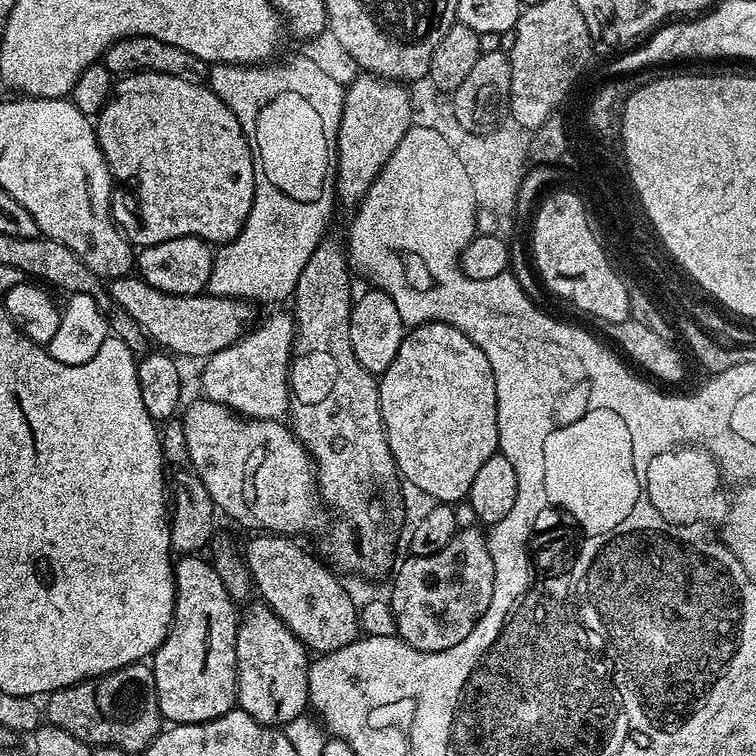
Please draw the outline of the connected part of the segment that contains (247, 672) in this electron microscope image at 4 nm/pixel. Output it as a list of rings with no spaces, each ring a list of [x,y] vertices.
[[[263,602],[249,603],[248,609],[243,609],[242,615],[238,620],[238,627],[236,629],[236,703],[239,711],[250,714],[260,724],[267,724],[269,726],[285,726],[290,723],[292,719],[305,715],[306,709],[309,707],[308,703],[308,665],[310,663],[309,649],[305,648],[304,643],[296,637],[288,629],[285,624],[278,618],[278,614],[274,614],[274,610],[270,610],[268,605]]]

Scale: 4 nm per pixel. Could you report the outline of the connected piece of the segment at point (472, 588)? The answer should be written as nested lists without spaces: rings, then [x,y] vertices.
[[[461,527],[449,545],[438,550],[438,554],[409,555],[408,560],[401,564],[399,561],[391,577],[390,603],[396,635],[414,646],[414,650],[450,650],[450,646],[458,646],[458,642],[474,630],[482,614],[486,614],[490,598],[494,598],[494,558],[490,558],[487,535],[476,528]]]

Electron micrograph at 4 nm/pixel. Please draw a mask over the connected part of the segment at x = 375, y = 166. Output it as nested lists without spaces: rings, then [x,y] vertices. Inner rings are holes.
[[[371,74],[357,75],[356,79],[344,90],[344,105],[342,106],[342,122],[338,126],[336,139],[336,196],[339,199],[359,202],[364,199],[370,186],[384,169],[384,163],[398,150],[398,142],[407,134],[414,120],[414,100],[408,97],[403,83],[394,80],[384,80],[381,76]]]

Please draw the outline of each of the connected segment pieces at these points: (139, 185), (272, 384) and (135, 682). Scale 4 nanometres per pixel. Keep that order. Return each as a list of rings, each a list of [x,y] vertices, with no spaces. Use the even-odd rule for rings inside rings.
[[[132,72],[130,75],[119,77],[115,81],[112,94],[95,117],[94,125],[98,146],[101,147],[102,154],[108,163],[114,185],[111,192],[112,217],[117,227],[123,232],[125,239],[131,245],[137,249],[142,249],[146,246],[154,246],[158,242],[170,242],[170,238],[198,236],[201,240],[207,240],[209,245],[217,246],[216,244],[220,244],[219,246],[227,246],[242,230],[254,202],[252,151],[238,118],[234,118],[230,106],[226,106],[226,102],[222,102],[222,98],[218,98],[211,87],[196,84],[192,80],[183,80],[174,74]]]
[[[276,312],[264,321],[261,319],[238,342],[226,346],[226,350],[218,350],[203,361],[204,373],[200,376],[200,384],[207,399],[225,404],[253,422],[274,420],[288,412],[288,370],[294,359],[296,325],[293,317],[285,312]]]
[[[144,662],[127,664],[113,672],[103,672],[100,676],[81,680],[71,688],[59,688],[47,700],[47,719],[92,746],[109,744],[118,746],[125,754],[139,754],[162,731],[154,674]]]

